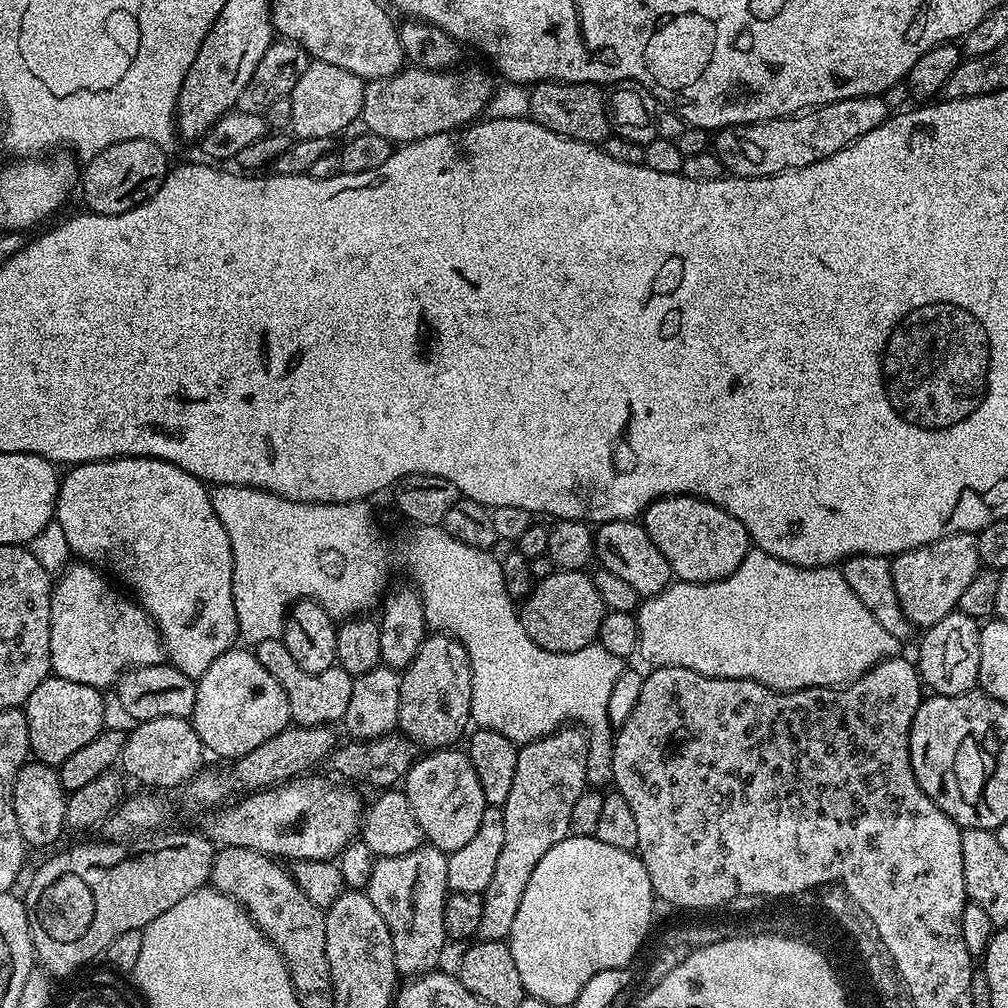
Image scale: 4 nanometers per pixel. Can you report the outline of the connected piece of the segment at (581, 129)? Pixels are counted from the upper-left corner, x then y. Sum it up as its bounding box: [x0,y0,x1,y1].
[530,80,610,146]

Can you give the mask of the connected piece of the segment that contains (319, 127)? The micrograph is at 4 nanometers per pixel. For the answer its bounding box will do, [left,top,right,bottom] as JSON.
[290,60,365,140]

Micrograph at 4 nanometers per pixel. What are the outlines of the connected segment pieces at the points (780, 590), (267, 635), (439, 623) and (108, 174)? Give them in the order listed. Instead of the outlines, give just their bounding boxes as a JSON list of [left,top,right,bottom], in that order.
[[634,550,902,692],[211,484,389,646],[408,526,625,786],[82,140,170,216]]

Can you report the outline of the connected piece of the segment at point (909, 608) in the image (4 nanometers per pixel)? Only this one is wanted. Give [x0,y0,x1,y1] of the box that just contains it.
[890,532,982,630]

